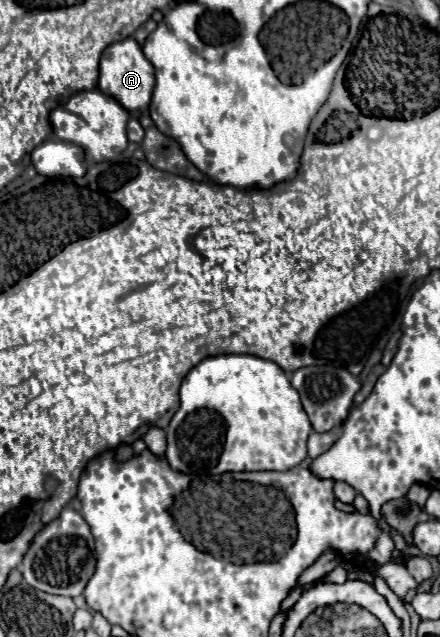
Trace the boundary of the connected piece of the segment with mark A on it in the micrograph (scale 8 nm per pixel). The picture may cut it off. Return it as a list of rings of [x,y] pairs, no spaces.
[[[132,37],[124,39],[124,41],[118,41],[118,43],[112,43],[104,49],[104,53],[100,57],[98,89],[102,93],[106,93],[108,97],[116,99],[128,113],[148,109],[152,89],[154,89],[154,67],[144,57],[142,47]]]

